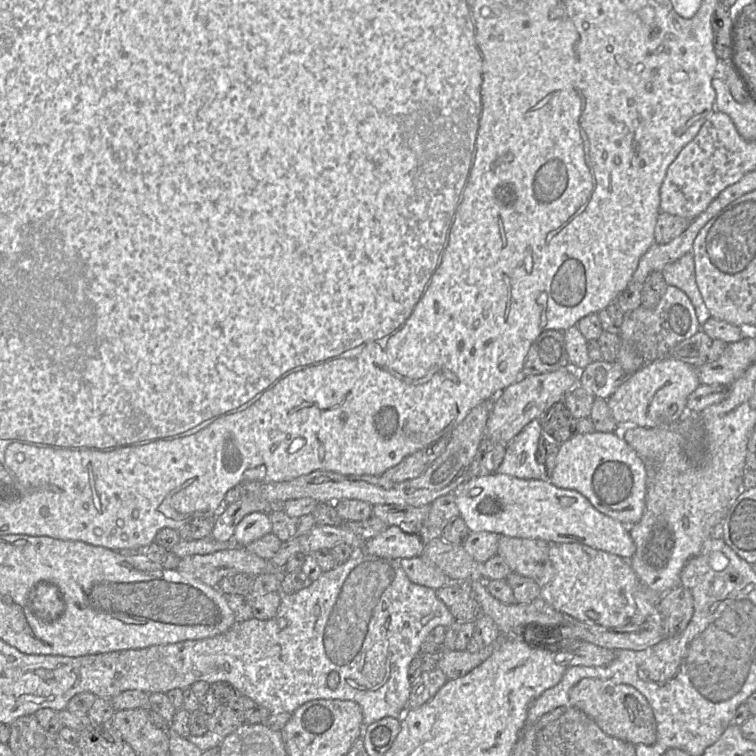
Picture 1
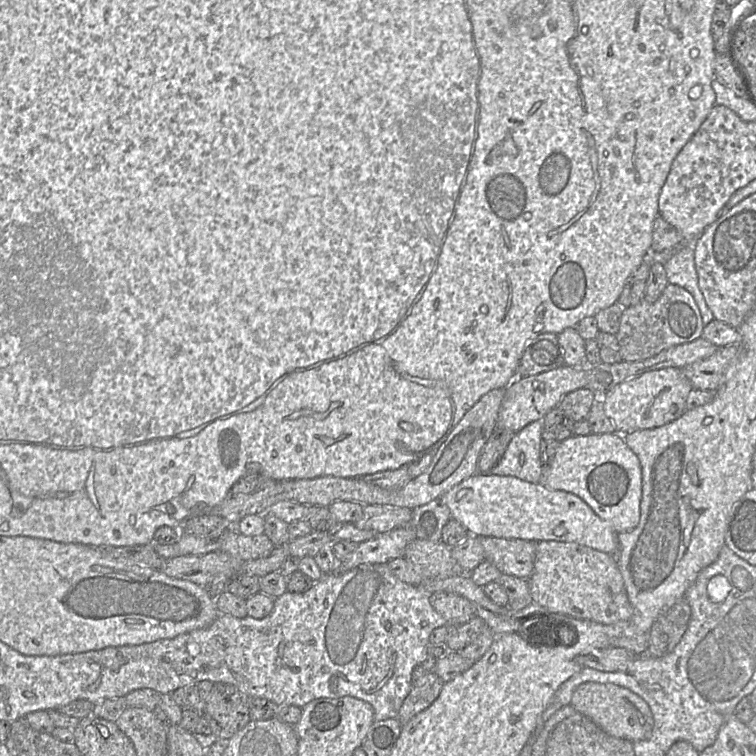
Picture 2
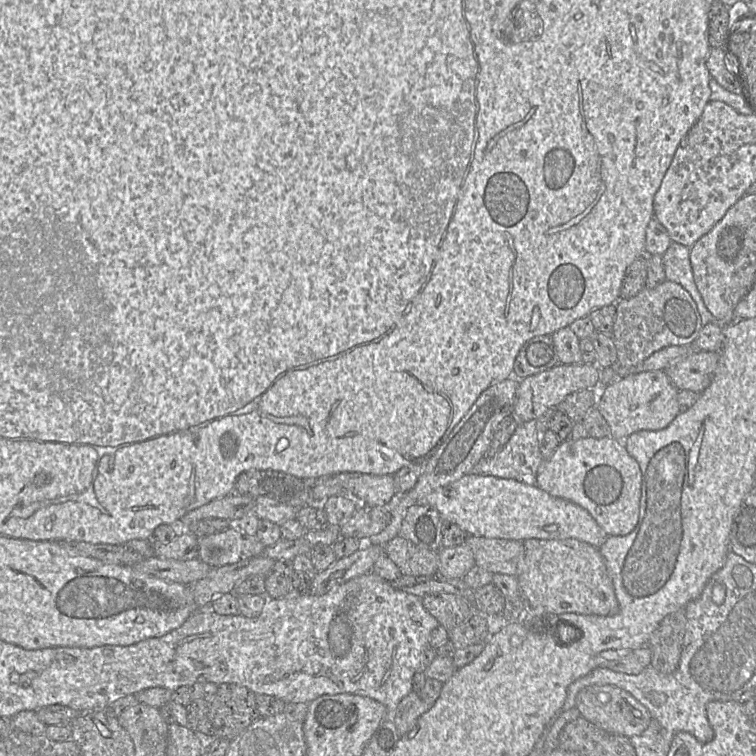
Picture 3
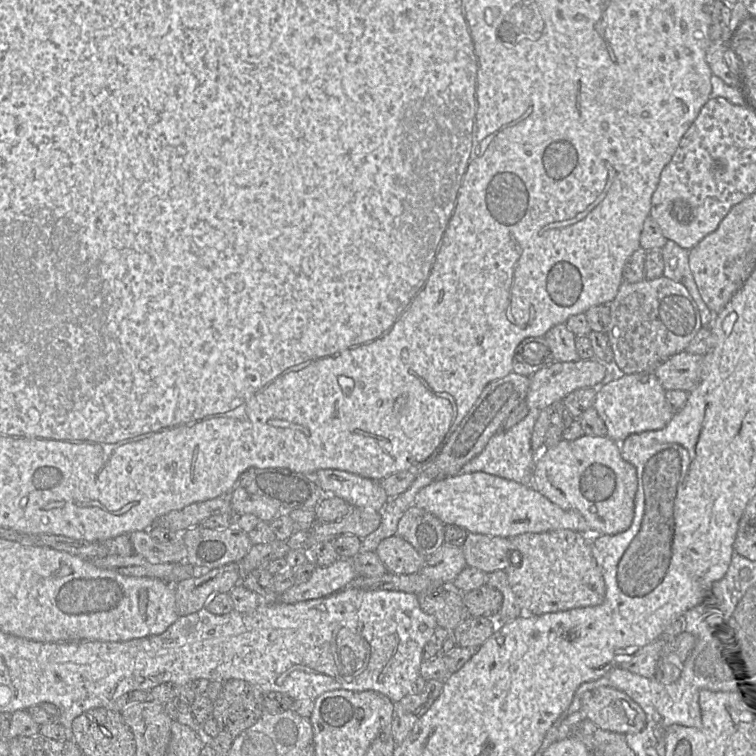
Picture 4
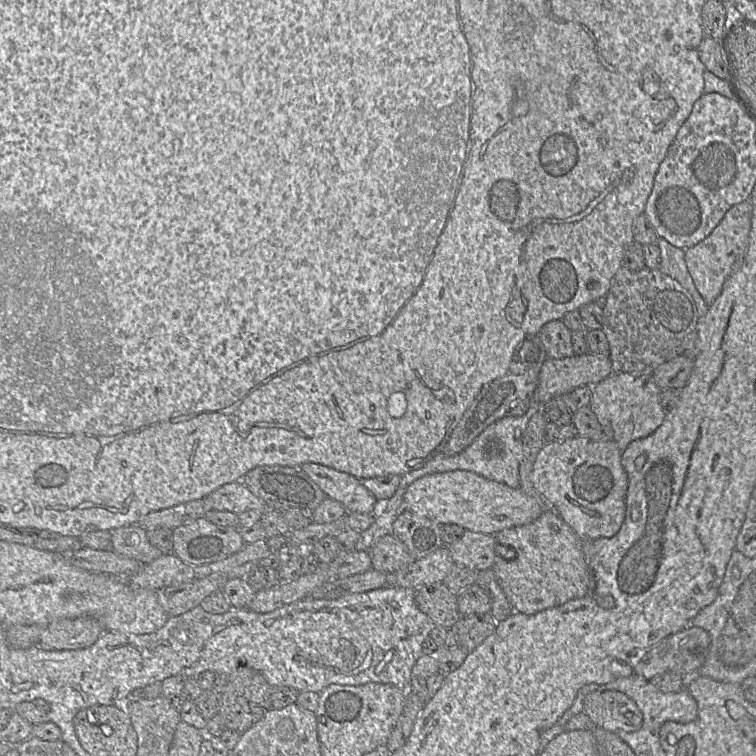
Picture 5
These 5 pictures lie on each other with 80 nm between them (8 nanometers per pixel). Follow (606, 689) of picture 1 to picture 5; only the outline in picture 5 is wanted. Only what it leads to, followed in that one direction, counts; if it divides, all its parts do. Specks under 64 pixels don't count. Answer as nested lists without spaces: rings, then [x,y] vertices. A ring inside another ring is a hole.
[[[616,690],[588,694],[584,699],[583,712],[597,727],[610,732],[635,732],[643,723],[643,715],[637,704],[626,694]]]

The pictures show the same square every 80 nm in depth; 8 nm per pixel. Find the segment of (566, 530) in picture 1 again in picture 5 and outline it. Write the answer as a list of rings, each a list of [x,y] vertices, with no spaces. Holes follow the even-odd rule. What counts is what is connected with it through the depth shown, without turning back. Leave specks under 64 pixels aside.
[[[453,470],[421,477],[411,483],[404,494],[404,511],[412,511],[440,525],[457,524],[465,530],[491,535],[506,528],[531,523],[543,513],[545,507],[546,504],[541,499],[526,495],[520,488],[513,489],[466,470]]]

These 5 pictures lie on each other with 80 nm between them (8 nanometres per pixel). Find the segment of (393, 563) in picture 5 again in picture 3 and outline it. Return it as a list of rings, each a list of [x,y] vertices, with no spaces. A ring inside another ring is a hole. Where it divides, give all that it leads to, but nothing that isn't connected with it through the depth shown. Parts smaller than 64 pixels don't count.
[[[399,535],[384,545],[384,554],[397,565],[402,575],[429,576],[438,571],[438,551],[421,548]]]

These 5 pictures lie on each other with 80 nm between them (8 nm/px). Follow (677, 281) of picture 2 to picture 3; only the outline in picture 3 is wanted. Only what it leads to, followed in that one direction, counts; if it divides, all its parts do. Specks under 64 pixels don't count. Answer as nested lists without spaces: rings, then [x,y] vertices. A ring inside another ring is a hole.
[[[672,241],[662,255],[666,279],[680,284],[688,291],[696,303],[701,316],[702,325],[715,322],[714,316],[705,306],[702,296],[694,281],[690,261],[690,248]]]

